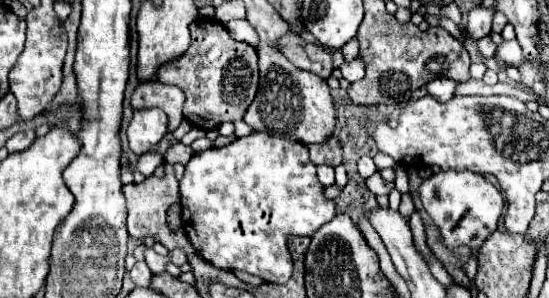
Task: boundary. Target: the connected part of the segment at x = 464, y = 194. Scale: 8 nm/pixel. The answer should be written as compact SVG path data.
M441 170L433 174L421 182L419 198L437 226L441 244L447 250L455 250L459 246L481 248L483 242L497 230L497 222L505 206L501 192L489 184L483 174L471 170Z

